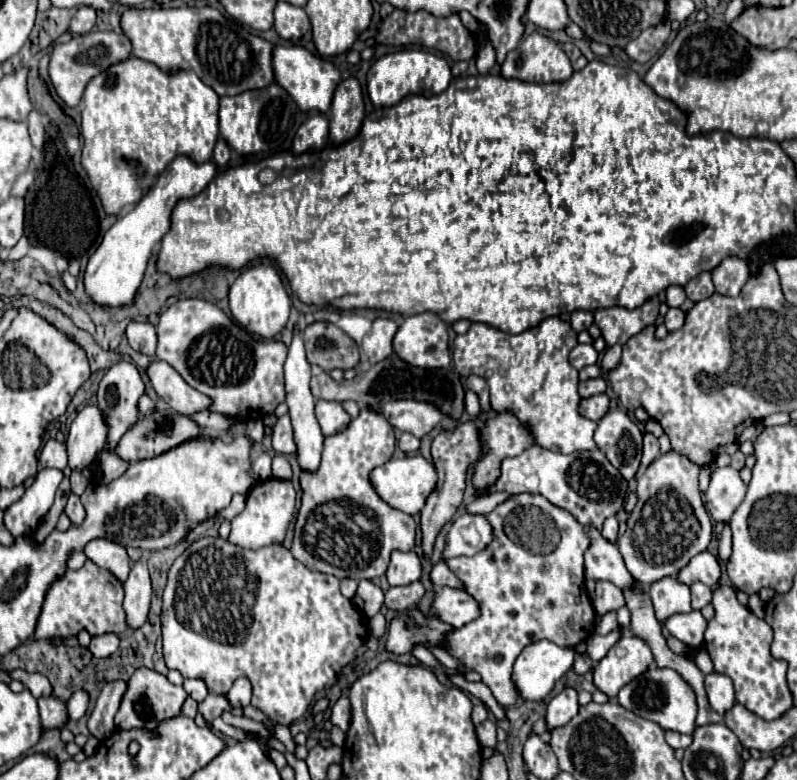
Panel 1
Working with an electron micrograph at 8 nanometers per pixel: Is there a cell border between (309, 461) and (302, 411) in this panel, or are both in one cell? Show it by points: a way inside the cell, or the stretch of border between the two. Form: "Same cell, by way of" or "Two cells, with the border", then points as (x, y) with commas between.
Same cell, by way of (305, 436)

